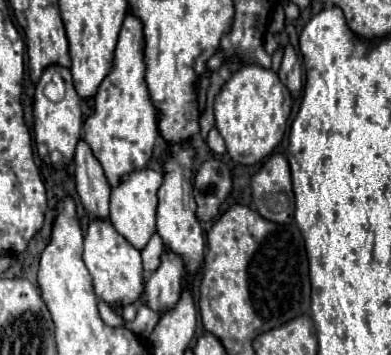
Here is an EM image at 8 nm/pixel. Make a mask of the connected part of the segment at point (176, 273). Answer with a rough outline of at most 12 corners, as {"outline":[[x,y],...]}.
{"outline":[[163,251],[145,281],[143,299],[123,309],[132,321],[140,305],[171,311],[181,297],[181,257]]}

